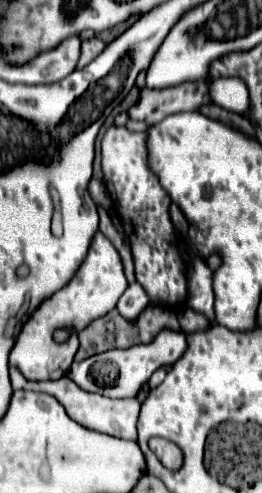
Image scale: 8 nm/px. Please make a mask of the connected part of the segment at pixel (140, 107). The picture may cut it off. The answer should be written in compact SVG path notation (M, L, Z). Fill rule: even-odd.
M184 84L184 86L176 86L170 90L142 90L140 92L140 100L136 106L130 108L130 118L134 120L144 120L148 124L158 124L162 122L166 116L180 112L180 110L198 110L202 104L208 104L208 90L204 84Z

